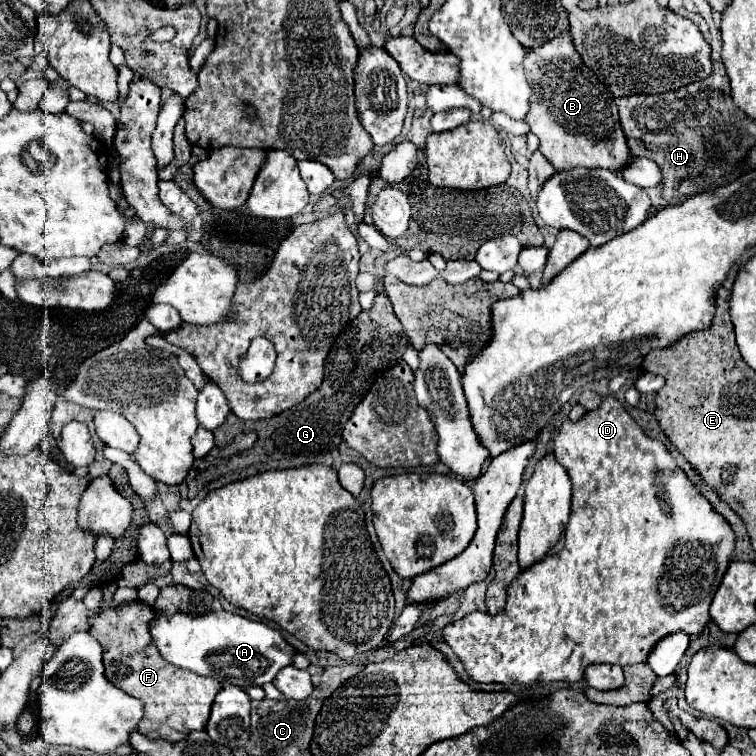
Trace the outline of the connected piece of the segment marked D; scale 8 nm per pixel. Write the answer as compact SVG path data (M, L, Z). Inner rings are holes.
M608 395L602 399L600 407L594 411L584 413L584 417L576 423L572 421L564 421L562 427L558 429L558 435L554 439L554 455L556 459L568 469L568 475L572 479L572 513L570 513L570 521L568 527L564 531L564 549L558 555L550 555L544 557L540 561L536 561L530 569L524 569L510 585L506 591L506 607L502 613L498 615L490 615L490 613L468 613L466 617L454 621L452 625L446 625L442 629L442 637L444 641L458 653L458 657L462 659L466 671L472 675L474 681L500 681L500 683L534 683L536 679L540 681L578 681L584 679L584 667L588 667L590 663L616 663L616 665L632 665L632 663L644 663L644 657L648 655L648 649L652 649L652 645L656 645L656 641L660 641L660 637L666 637L668 633L688 633L688 635L696 635L700 633L706 623L710 621L710 601L714 597L714 593L718 591L718 585L724 579L724 573L728 569L730 563L730 555L734 551L736 545L736 535L732 531L732 527L728 525L728 521L710 505L710 501L700 495L696 483L692 483L688 479L688 475L676 465L676 461L672 459L668 447L658 441L648 437L642 427L630 417L630 413L624 409L624 405ZM640 533L644 533L644 537L652 537L652 541L648 541L648 549L644 549L644 565L640 565Z

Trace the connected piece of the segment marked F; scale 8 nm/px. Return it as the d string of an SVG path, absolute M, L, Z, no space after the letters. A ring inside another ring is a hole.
M136 601L118 611L102 611L94 619L90 619L88 633L102 645L106 679L144 703L144 717L138 723L138 731L150 739L180 741L188 733L204 729L210 717L210 707L214 703L214 697L222 689L222 683L168 665L160 657L160 653L156 653L152 641L148 641L150 619L152 607L144 605L142 601Z

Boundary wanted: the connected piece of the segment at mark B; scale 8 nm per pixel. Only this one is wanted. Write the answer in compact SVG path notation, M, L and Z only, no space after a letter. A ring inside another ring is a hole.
M570 29L540 47L528 49L524 71L532 89L526 123L540 139L540 151L554 169L608 167L618 171L630 161L632 153L620 129L614 95L580 59Z

